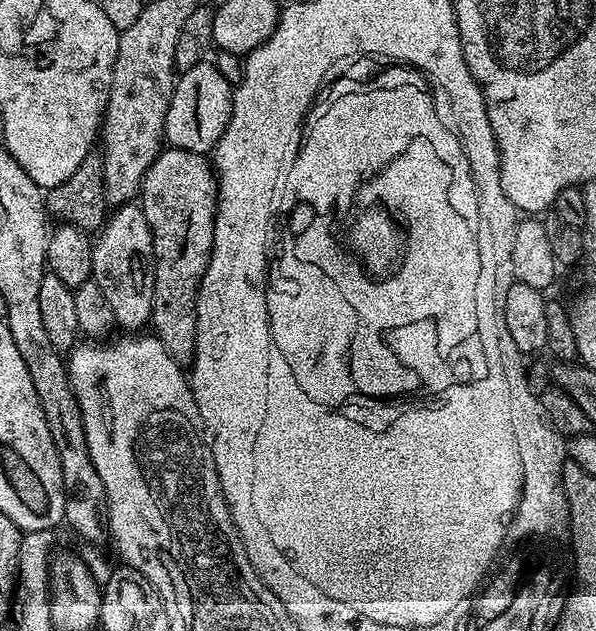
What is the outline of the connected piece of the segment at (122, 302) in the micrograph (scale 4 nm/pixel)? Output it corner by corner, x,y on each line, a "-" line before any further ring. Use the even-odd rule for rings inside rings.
136,204
117,206
107,215
106,221
95,235
92,244
92,278
106,292
110,308
116,317
116,326
124,332
140,332
152,320
152,297
156,283
156,257
152,247
150,224
146,224
144,211

